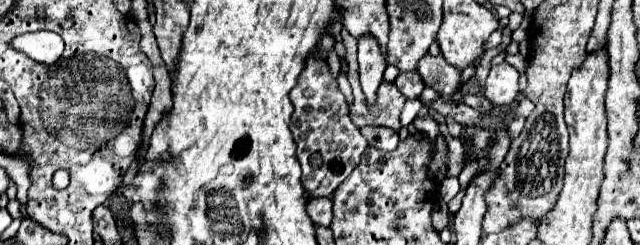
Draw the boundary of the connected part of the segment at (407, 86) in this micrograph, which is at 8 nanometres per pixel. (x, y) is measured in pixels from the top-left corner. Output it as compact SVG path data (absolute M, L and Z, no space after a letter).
M401 72L401 74L397 76L395 84L397 84L399 92L401 92L407 100L415 100L415 98L419 98L419 94L421 94L423 88L425 88L423 82L421 82L421 76L419 76L417 72L409 72L409 74Z

